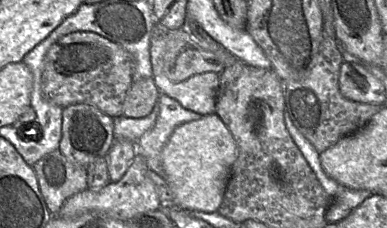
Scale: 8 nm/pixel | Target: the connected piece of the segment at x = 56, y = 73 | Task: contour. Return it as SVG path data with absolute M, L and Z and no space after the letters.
M74 32L62 36L48 49L42 72L45 100L62 109L74 104L88 104L105 115L122 115L126 95L133 83L132 56L121 45L91 32Z

